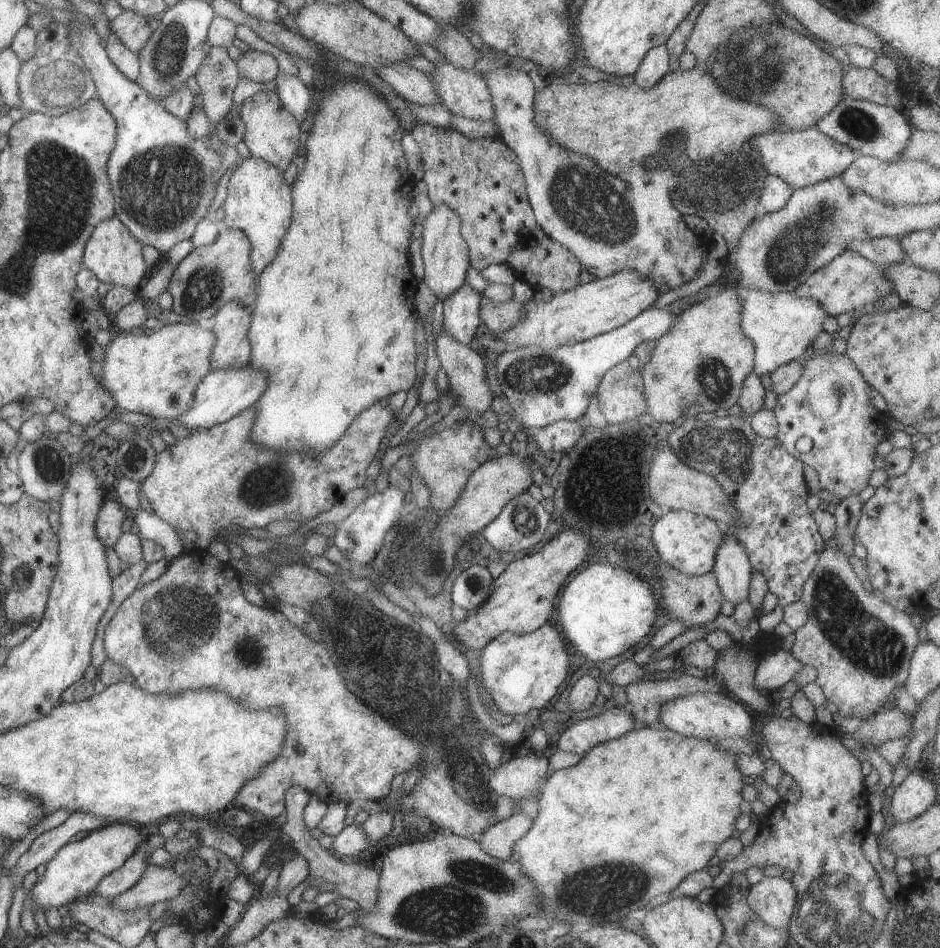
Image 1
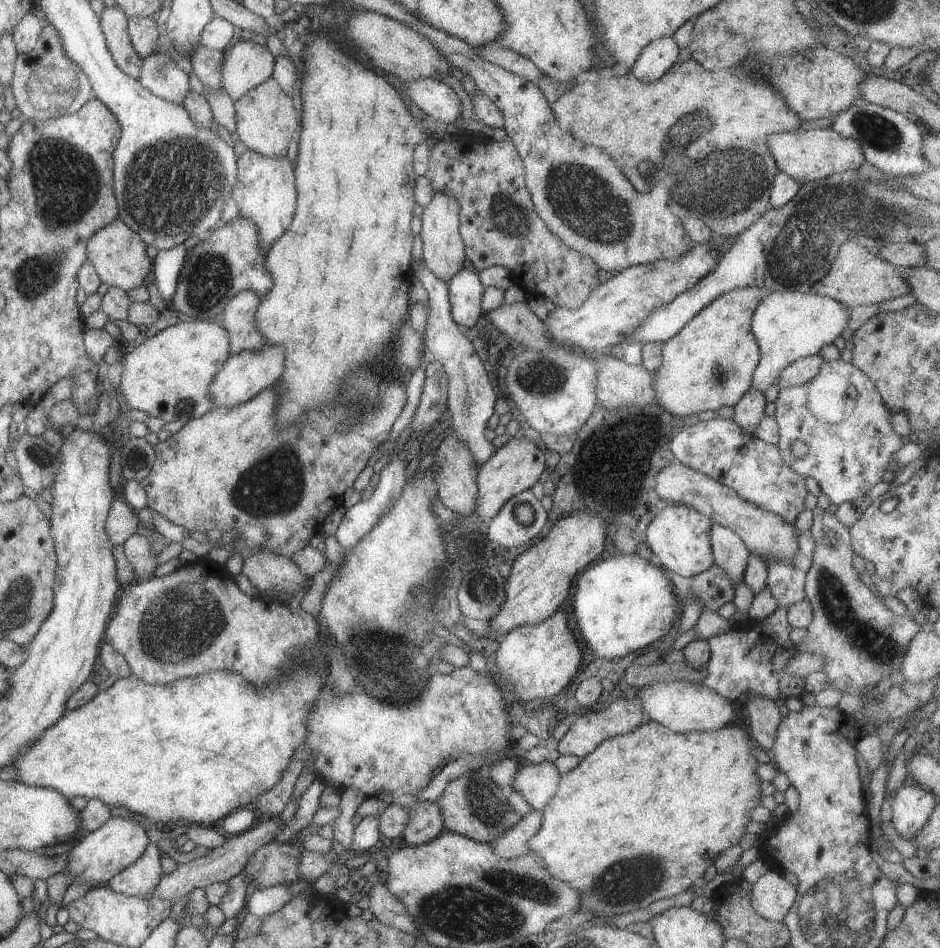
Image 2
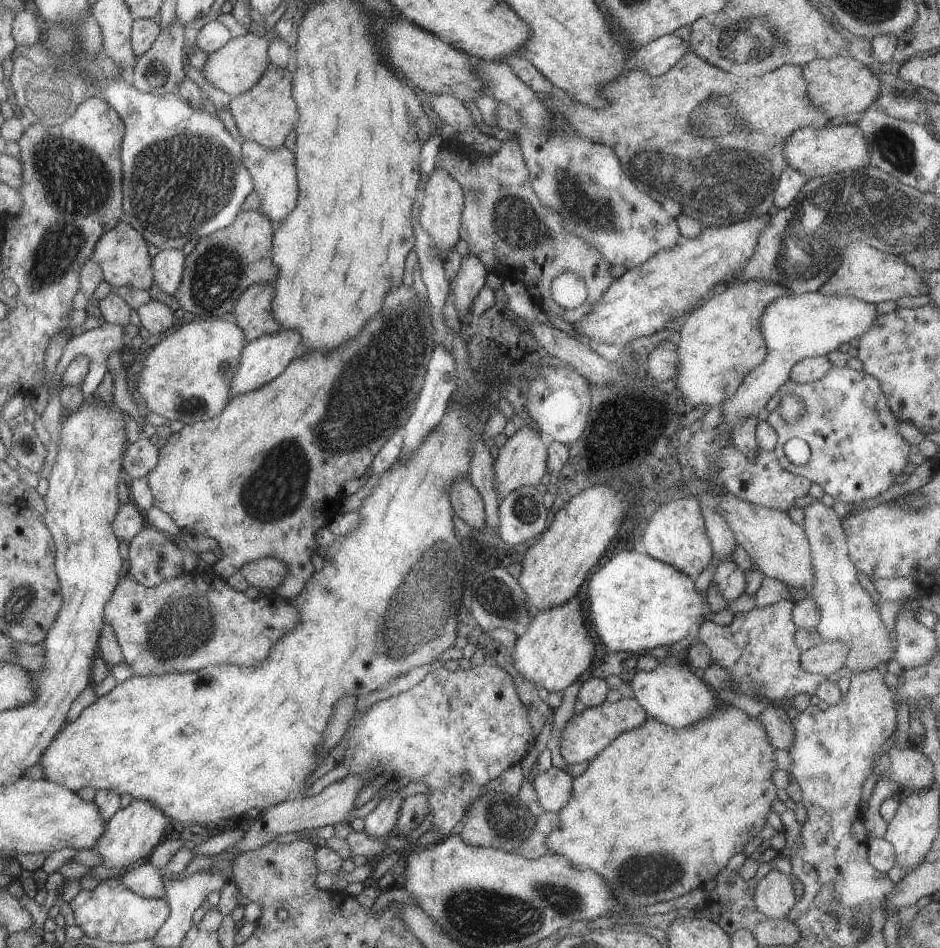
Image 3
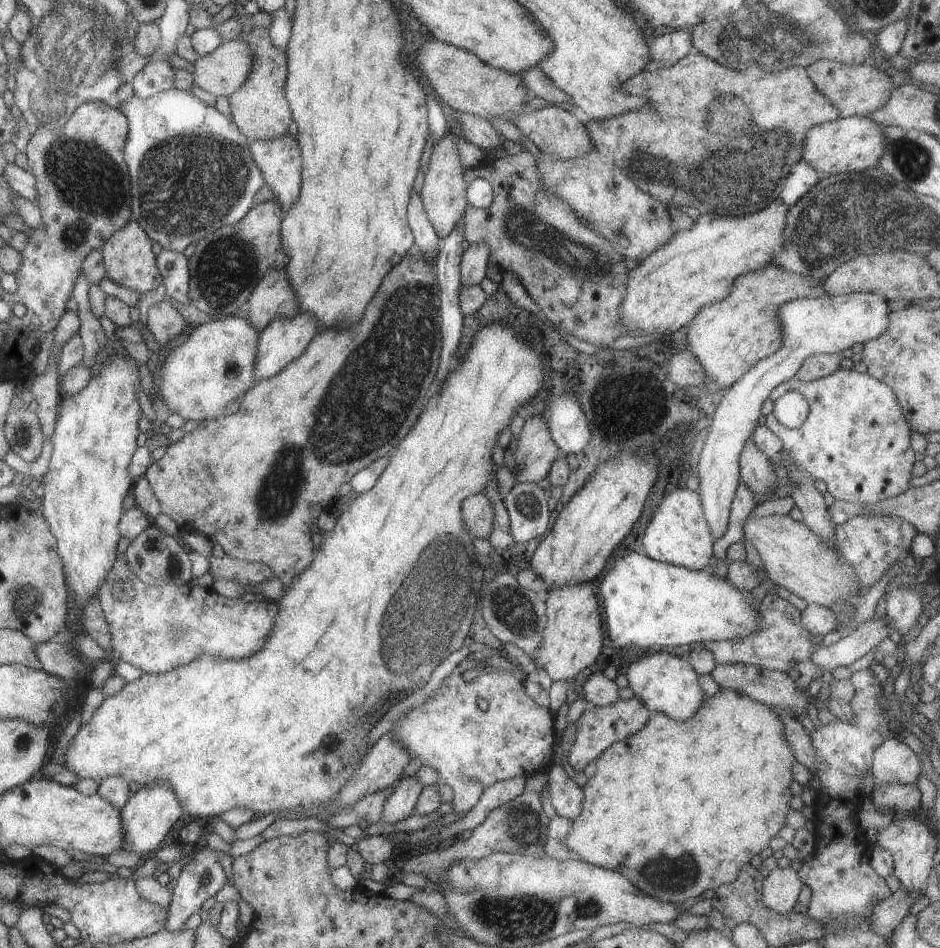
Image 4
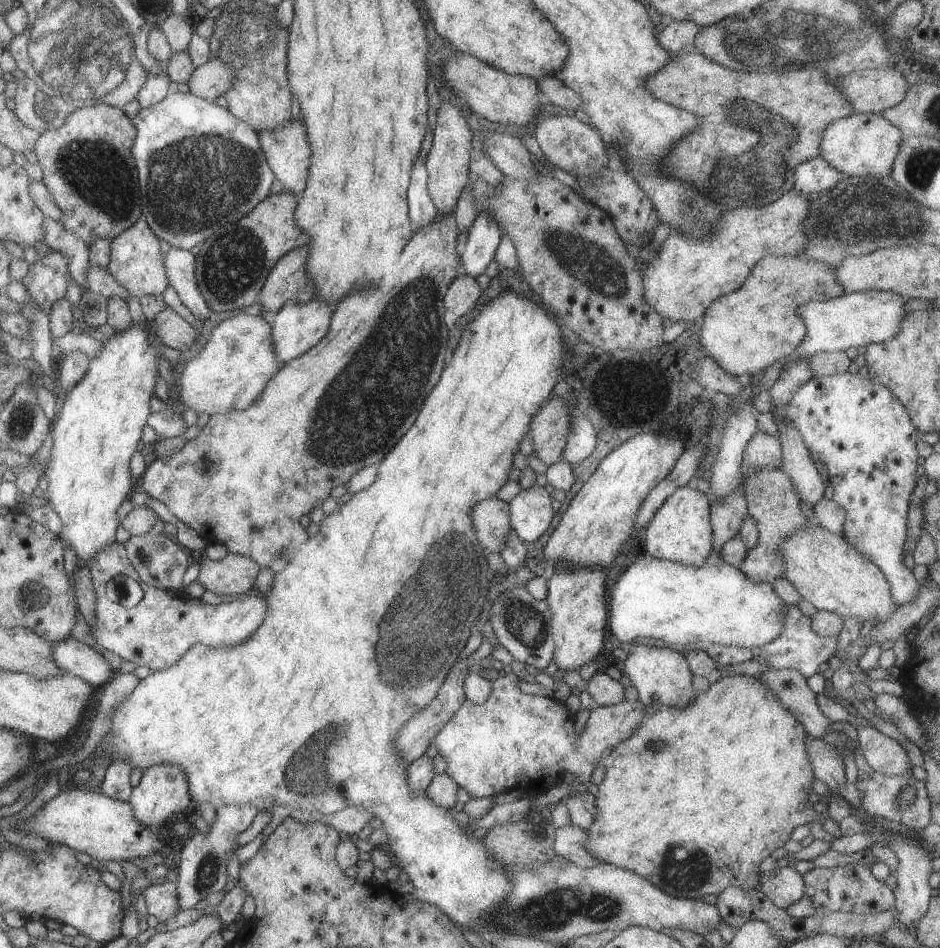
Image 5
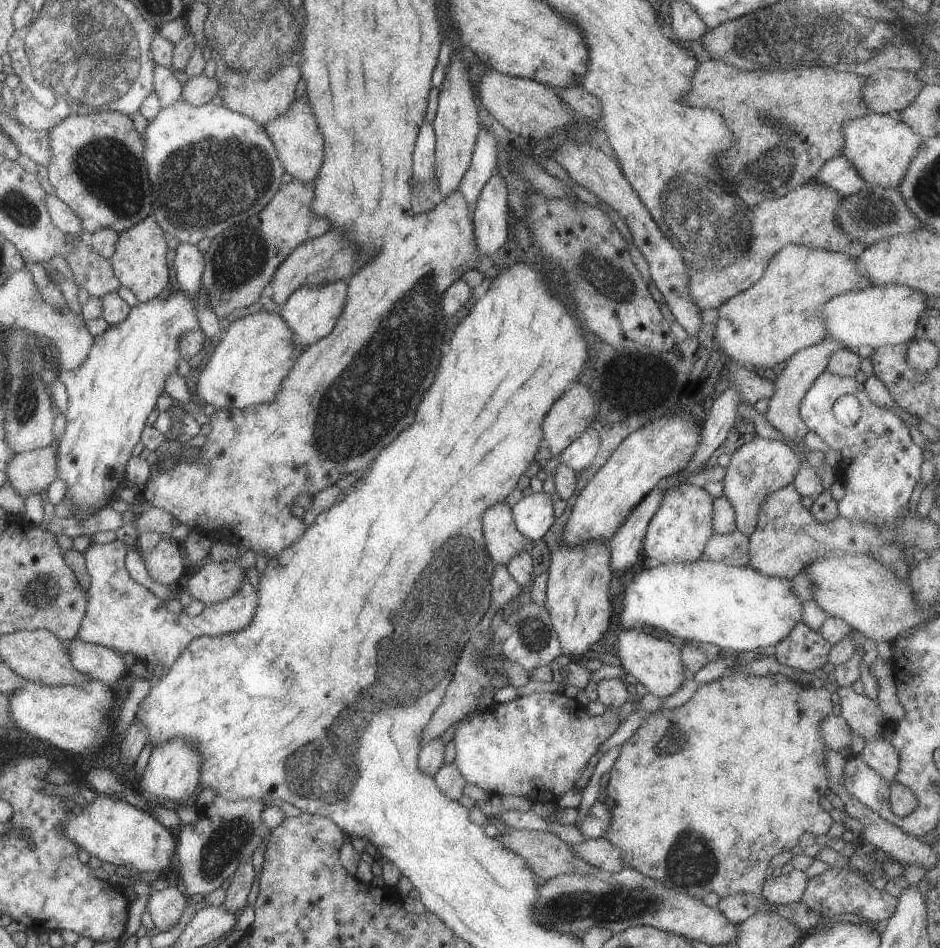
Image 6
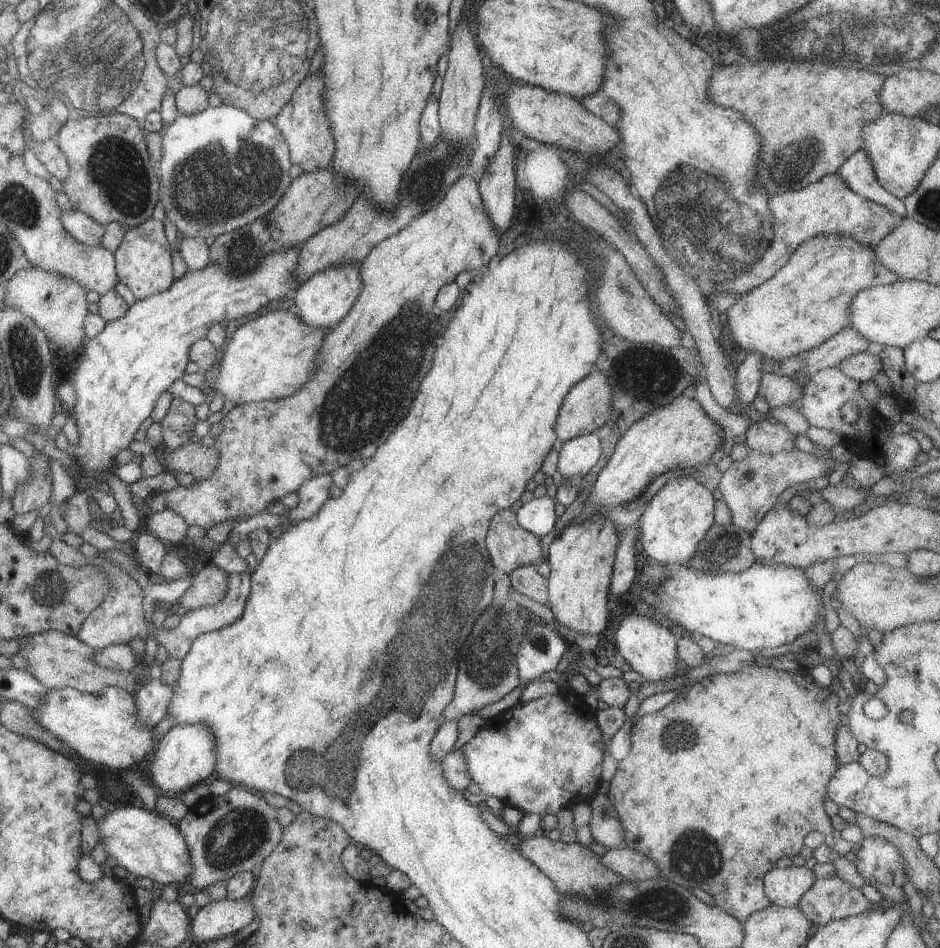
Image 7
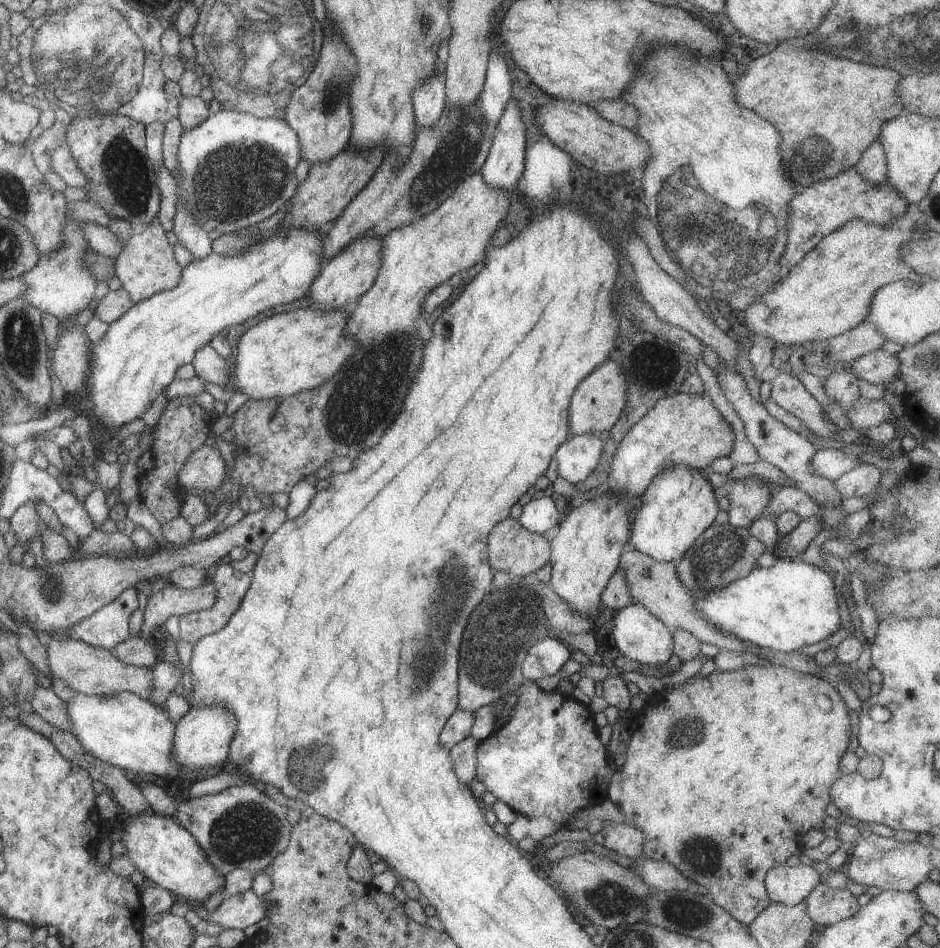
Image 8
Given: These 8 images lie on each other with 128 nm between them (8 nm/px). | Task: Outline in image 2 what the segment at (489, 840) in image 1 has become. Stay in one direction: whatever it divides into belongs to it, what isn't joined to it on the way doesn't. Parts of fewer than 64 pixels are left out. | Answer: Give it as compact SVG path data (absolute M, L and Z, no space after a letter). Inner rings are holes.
M532 809L532 812L525 814L516 826L500 834L494 842L491 842L496 856L503 859L515 859L530 854L528 840L538 834L543 818L542 812Z

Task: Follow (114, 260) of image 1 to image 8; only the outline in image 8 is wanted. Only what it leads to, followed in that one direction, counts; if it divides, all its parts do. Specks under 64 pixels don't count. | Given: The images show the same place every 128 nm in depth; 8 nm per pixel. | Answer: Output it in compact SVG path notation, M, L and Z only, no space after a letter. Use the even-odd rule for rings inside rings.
M152 222L136 229L128 238L124 250L115 258L115 276L121 280L122 288L128 292L133 304L150 298L153 294L173 289L182 278L182 267L174 257L173 245L168 242L162 225Z

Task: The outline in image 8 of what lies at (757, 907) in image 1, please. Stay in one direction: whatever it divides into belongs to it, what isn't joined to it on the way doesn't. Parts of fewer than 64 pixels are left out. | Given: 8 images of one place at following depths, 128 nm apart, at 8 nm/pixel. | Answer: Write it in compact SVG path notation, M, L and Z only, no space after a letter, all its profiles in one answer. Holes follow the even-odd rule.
M788 863L771 868L765 876L765 887L772 903L794 906L820 884L818 871L810 865L789 866Z

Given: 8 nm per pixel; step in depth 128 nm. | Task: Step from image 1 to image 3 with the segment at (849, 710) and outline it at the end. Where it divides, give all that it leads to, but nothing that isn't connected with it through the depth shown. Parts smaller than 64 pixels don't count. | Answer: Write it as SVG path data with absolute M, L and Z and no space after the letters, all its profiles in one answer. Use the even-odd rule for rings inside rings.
M817 499L803 511L803 528L809 540L814 568L814 584L808 591L820 608L821 617L817 626L820 638L823 642L840 641L848 646L848 658L844 666L850 669L852 675L868 672L882 662L888 663L894 658L896 642L884 625L879 608L872 602L872 596L856 576L856 565L850 560L840 516L832 507L826 507Z

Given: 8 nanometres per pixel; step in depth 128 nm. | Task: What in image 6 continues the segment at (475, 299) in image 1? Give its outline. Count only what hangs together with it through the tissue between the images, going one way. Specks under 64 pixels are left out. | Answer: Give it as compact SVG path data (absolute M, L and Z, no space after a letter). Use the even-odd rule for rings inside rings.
M496 172L484 185L473 210L476 250L480 256L492 256L508 240L509 218L507 182Z

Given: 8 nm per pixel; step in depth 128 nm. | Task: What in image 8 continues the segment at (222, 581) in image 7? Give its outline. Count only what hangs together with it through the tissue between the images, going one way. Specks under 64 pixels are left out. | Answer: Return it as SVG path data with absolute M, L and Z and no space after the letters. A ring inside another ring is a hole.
M211 579L202 586L193 589L183 589L174 584L168 583L165 588L147 596L147 605L144 611L144 620L140 629L140 637L150 638L152 632L162 626L170 616L179 616L212 608L216 602L216 586Z

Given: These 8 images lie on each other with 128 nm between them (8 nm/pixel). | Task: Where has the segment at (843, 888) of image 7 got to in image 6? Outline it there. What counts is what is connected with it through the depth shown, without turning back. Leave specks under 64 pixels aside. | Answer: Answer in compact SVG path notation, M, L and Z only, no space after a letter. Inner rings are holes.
M829 867L824 873L808 879L802 896L805 906L827 919L836 920L841 914L854 914L869 922L888 920L898 908L898 899L885 890L876 890L860 872L847 872L838 867Z

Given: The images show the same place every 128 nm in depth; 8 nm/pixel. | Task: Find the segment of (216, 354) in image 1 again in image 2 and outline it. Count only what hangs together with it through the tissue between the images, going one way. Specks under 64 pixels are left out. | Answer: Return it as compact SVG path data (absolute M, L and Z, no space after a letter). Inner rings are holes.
M246 290L236 294L221 312L222 326L230 338L230 355L264 349L264 336L256 328L256 312L260 303L260 296L256 292Z

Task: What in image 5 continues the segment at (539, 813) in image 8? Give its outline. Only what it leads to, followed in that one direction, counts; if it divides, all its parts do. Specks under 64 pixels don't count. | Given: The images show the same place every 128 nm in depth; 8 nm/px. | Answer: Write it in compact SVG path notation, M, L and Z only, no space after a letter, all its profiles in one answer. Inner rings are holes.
M511 671L509 673L501 673L500 677L497 680L494 680L491 684L492 691L488 696L486 702L480 705L473 704L467 698L463 701L463 704L460 706L460 709L456 712L455 716L433 737L431 744L438 749L438 753L445 761L447 761L448 767L446 774L461 786L470 794L472 798L482 798L487 796L496 796L497 794L504 794L504 792L518 792L518 790L524 790L526 793L539 796L540 794L546 792L556 786L556 784L562 782L564 774L569 772L570 774L575 774L576 778L580 782L585 783L586 785L592 782L592 774L596 769L596 766L599 764L599 761L603 759L602 754L604 751L610 751L614 749L618 744L625 742L629 737L633 736L633 733L639 729L643 719L645 718L645 713L648 708L644 707L644 704L641 704L639 700L636 702L629 702L626 699L619 704L609 705L606 707L597 707L594 705L594 708L590 712L590 718L586 726L581 731L576 731L574 728L575 716L571 714L570 710L566 707L566 702L562 703L561 701L556 700L556 698L546 698L540 696L533 696L530 694L523 694L522 690L519 688L520 680L515 674Z

